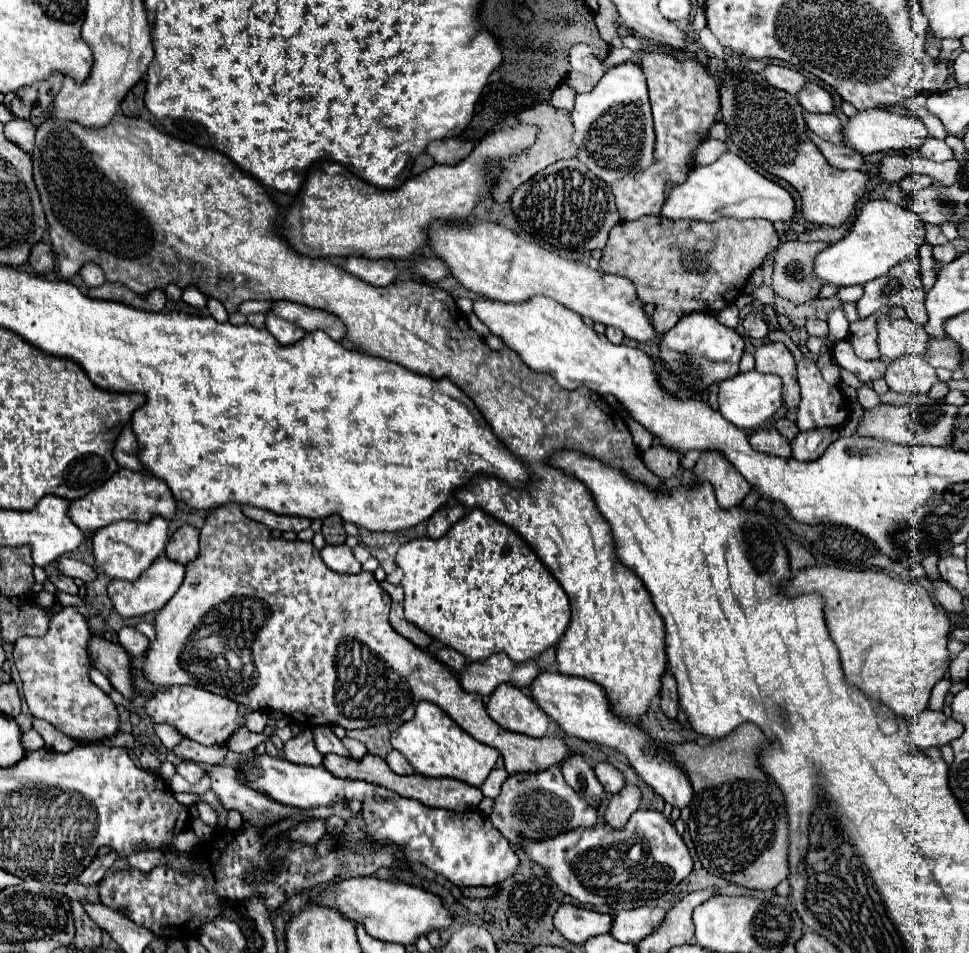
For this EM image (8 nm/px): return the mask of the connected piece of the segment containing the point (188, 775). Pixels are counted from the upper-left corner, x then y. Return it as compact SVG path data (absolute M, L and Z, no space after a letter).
M183 760L183 762L177 766L177 772L179 772L189 784L197 784L197 782L203 778L203 774L205 774L205 770L203 770L197 762L187 762L187 760Z

